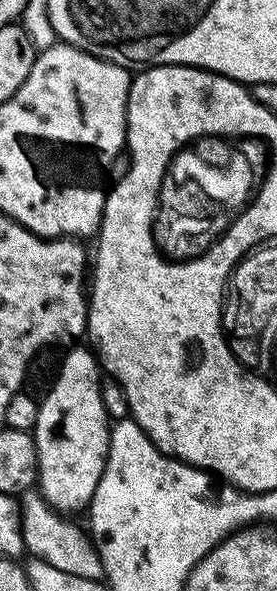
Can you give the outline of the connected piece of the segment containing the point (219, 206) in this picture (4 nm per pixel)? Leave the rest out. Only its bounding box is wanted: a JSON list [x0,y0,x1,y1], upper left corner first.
[157,158,251,260]

